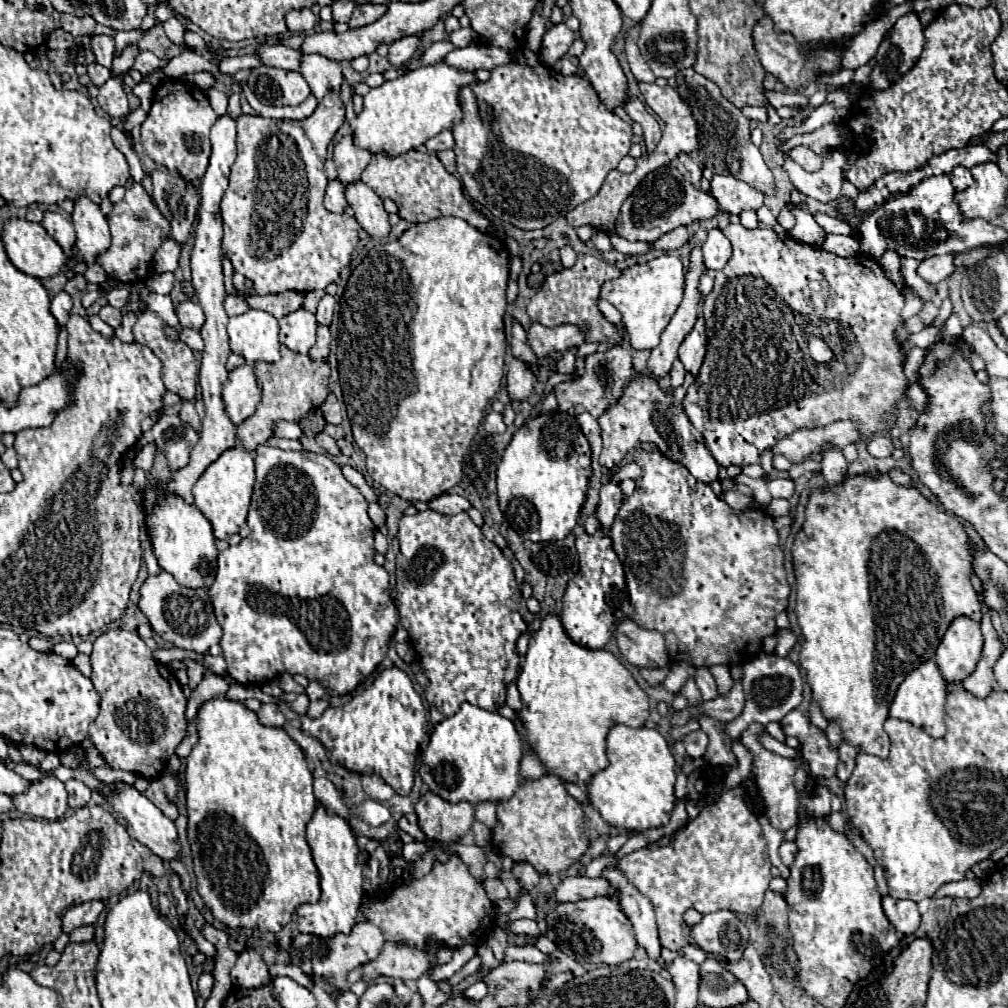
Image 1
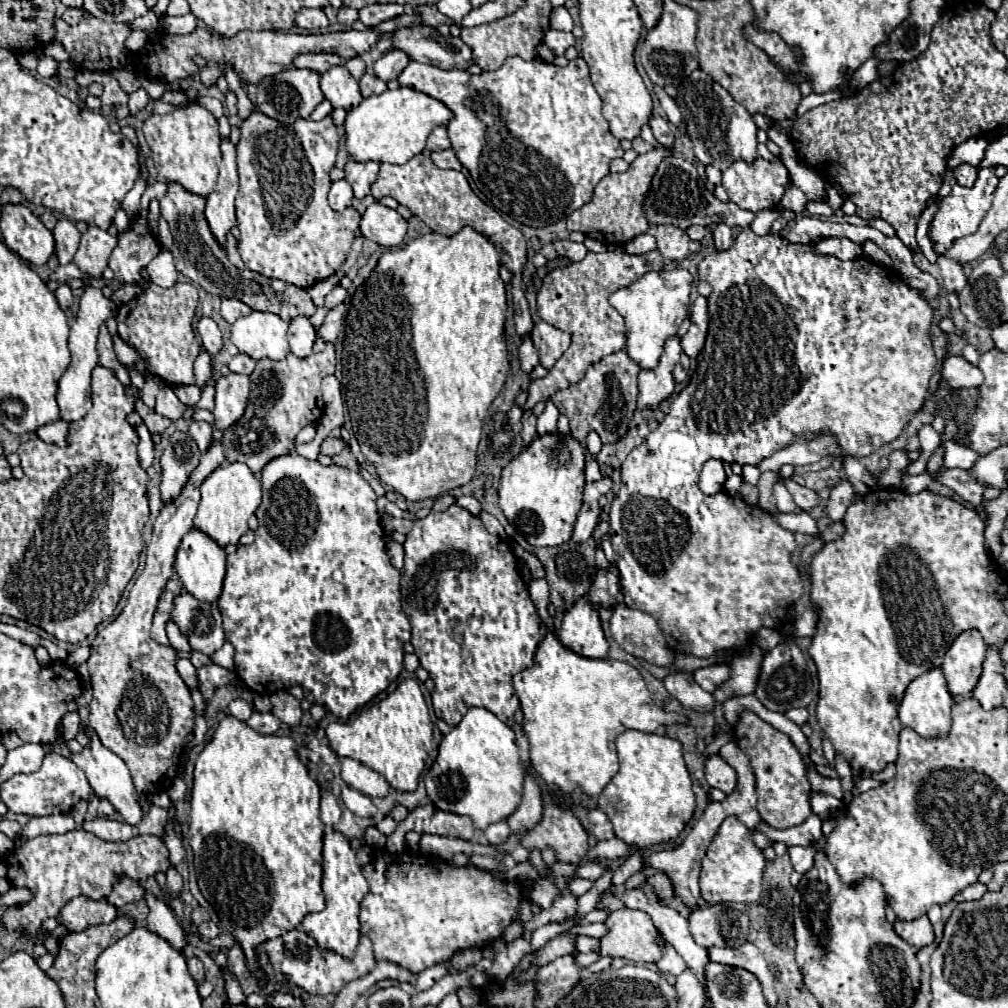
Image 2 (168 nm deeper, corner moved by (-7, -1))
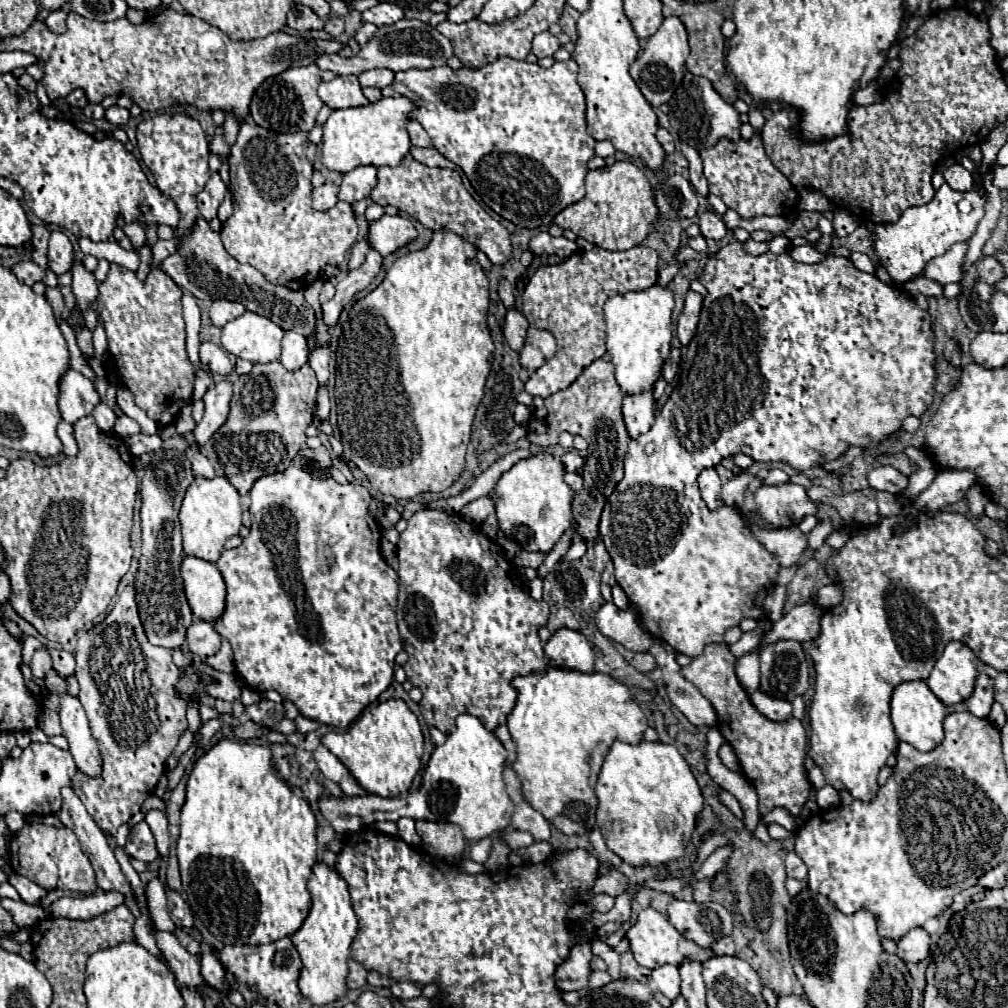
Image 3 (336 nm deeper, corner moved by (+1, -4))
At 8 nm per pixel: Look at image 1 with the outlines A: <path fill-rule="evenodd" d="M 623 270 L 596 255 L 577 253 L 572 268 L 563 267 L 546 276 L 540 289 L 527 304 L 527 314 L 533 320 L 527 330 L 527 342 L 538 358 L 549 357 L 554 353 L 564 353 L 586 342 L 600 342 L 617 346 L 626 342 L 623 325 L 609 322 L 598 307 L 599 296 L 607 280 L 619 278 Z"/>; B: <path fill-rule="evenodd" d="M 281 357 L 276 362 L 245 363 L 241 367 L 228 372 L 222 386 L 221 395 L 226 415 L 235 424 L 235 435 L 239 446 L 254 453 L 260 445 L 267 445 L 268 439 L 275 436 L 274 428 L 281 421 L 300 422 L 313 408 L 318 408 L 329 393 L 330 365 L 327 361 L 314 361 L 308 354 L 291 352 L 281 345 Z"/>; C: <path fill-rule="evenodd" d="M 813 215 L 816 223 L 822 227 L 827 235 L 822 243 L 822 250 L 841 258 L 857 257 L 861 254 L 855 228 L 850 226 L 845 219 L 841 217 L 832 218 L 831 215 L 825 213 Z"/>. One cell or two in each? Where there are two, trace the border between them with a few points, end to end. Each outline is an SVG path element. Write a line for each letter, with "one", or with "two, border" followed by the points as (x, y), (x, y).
A: two, border (533, 322), (537, 321), (550, 327), (563, 323), (572, 323), (582, 332), (585, 340)
B: two, border (253, 365), (254, 378), (257, 382), (260, 396), (250, 415), (235, 425)
C: two, border (827, 235), (829, 233), (837, 233), (855, 237)

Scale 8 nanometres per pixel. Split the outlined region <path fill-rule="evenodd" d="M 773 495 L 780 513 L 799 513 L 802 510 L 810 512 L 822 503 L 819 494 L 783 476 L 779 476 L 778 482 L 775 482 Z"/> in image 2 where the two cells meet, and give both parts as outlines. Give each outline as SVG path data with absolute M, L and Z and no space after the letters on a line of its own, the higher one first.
M779 476L778 482L785 485L785 488L793 495L794 503L803 511L810 512L816 505L822 503L819 494L810 491L805 486L798 485L793 479Z
M775 482L773 489L774 499L776 500L776 508L780 513L799 513L802 509L794 503L793 495L785 488L784 484Z

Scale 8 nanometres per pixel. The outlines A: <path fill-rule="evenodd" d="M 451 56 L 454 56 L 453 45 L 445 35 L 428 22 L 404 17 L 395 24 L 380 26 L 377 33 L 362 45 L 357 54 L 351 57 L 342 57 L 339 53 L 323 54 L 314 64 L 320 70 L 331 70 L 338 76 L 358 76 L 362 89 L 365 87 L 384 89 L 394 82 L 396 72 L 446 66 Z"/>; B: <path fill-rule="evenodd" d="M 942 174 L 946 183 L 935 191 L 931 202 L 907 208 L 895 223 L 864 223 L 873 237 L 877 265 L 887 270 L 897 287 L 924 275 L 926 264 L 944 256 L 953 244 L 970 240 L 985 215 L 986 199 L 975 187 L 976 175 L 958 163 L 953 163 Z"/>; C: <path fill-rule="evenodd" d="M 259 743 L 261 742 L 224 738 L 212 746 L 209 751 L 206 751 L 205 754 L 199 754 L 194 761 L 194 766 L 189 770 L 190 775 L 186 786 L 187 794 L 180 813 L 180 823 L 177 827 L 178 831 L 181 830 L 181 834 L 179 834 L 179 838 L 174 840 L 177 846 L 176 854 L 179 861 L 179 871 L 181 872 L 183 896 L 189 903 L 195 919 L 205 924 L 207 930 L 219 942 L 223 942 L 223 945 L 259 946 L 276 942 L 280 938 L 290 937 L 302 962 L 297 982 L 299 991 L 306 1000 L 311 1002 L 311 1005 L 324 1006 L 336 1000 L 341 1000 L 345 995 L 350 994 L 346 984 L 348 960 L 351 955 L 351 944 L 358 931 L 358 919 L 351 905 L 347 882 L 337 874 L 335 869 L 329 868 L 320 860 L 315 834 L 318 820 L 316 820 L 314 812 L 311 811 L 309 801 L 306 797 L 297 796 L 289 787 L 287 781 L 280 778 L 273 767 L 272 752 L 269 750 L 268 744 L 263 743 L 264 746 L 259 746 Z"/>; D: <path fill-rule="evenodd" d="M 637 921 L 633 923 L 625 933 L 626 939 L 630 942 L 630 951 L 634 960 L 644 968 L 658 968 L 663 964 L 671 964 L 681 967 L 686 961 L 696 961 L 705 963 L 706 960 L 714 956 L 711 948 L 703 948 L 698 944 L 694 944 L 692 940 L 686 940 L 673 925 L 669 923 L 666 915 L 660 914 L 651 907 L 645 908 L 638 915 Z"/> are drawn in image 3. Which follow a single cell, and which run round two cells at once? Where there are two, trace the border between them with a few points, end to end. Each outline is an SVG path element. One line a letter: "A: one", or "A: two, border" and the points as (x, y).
A: two, border (394, 72), (386, 67), (378, 67), (361, 71), (357, 75)
B: two, border (945, 183), (957, 191), (966, 191), (974, 187)
C: two, border (319, 858), (306, 880), (306, 889), (311, 900), (308, 913), (301, 925), (289, 936)
D: one

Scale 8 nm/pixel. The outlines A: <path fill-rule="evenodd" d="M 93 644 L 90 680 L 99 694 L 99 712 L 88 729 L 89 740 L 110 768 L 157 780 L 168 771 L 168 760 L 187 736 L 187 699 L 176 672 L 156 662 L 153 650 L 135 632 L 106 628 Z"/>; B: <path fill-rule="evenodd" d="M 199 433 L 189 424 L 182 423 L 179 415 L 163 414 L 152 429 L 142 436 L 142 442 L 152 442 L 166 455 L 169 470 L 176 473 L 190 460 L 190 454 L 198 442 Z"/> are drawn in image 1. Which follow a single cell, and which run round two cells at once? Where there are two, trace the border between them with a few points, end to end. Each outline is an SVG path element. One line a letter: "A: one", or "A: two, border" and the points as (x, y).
A: one
B: one

